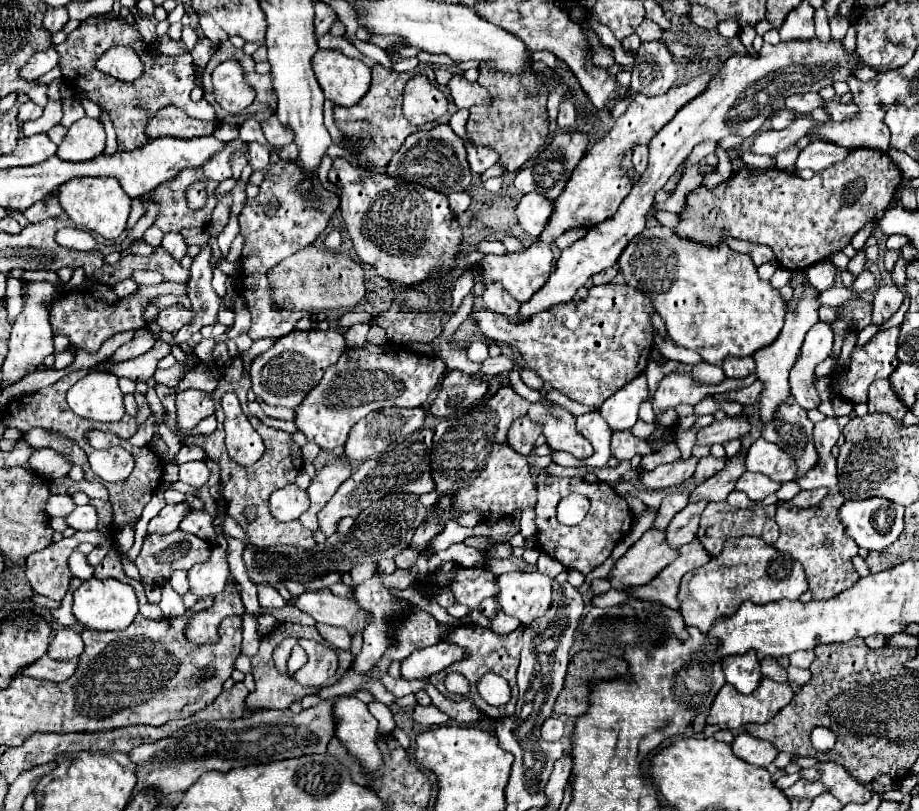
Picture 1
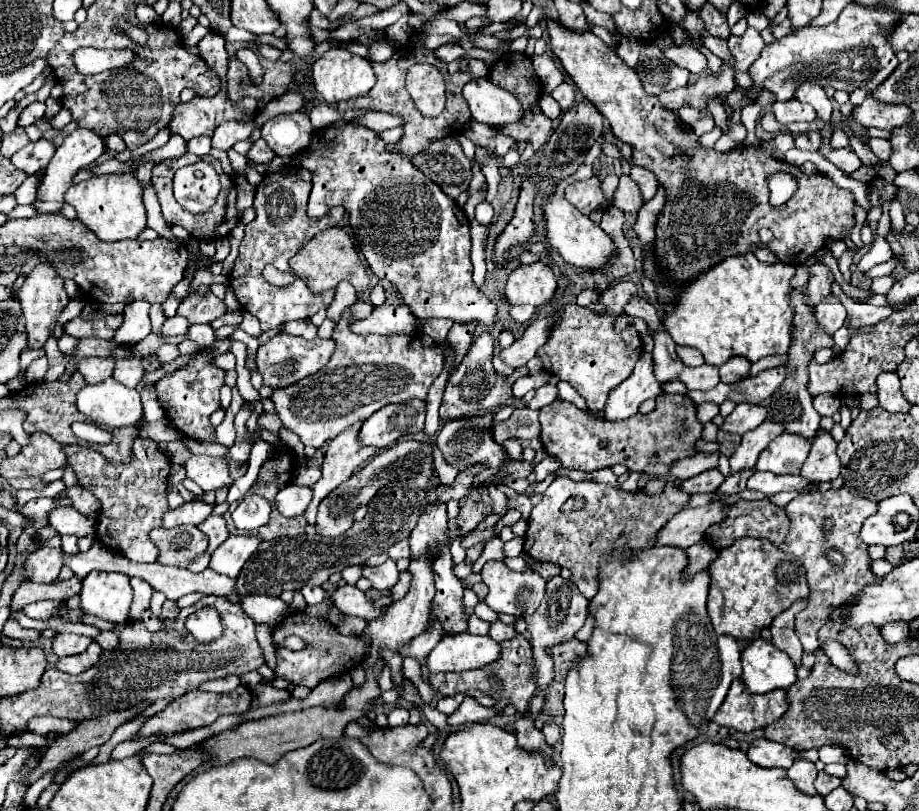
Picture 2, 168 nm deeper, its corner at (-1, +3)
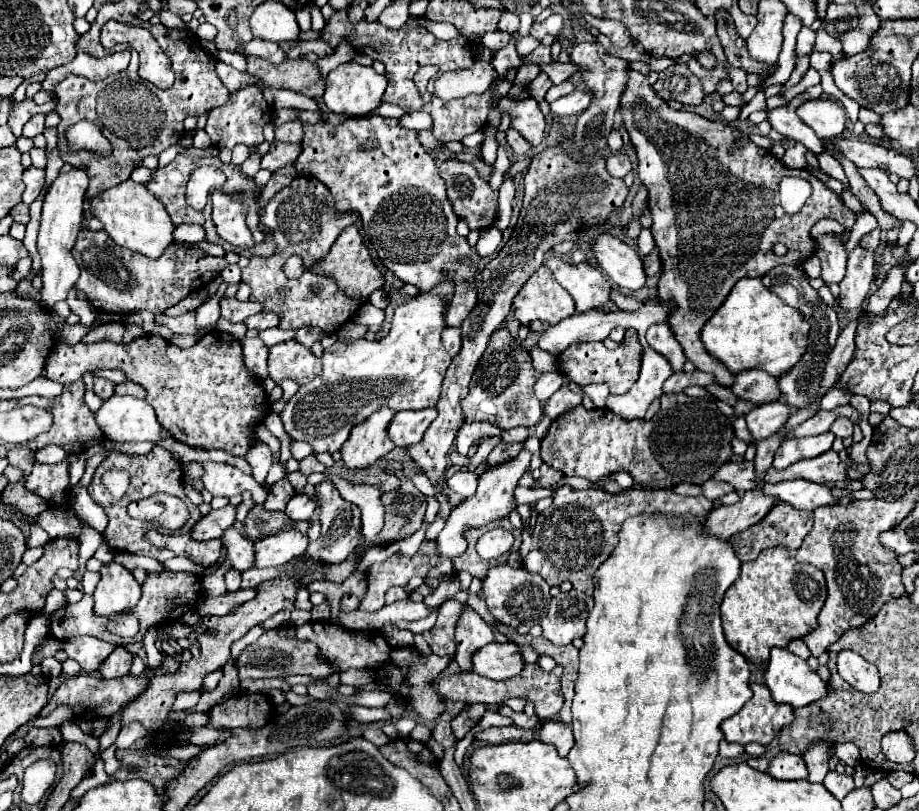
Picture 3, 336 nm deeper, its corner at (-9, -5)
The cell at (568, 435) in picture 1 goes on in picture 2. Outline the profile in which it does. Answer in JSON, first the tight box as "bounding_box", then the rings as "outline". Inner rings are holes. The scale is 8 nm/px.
{"bounding_box":[540,394,702,476],"outline":[[[662,394],[650,414],[634,414],[624,422],[608,422],[590,418],[586,410],[578,410],[570,402],[554,400],[540,408],[544,450],[558,458],[564,468],[592,472],[614,464],[624,464],[630,470],[646,472],[650,476],[664,476],[672,462],[692,456],[694,444],[700,440],[702,424],[696,420],[696,406],[688,396]],[[606,442],[606,446],[602,446]],[[614,442],[614,444],[612,444]]]}

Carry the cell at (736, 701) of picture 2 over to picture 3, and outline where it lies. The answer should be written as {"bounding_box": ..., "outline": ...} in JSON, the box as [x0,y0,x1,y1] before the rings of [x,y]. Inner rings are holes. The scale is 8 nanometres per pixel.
{"bounding_box":[722,684,794,744],"outline":[[[750,684],[754,696],[744,708],[722,722],[722,732],[728,742],[770,744],[784,726],[792,724],[794,708],[788,704],[776,704],[764,684]]]}

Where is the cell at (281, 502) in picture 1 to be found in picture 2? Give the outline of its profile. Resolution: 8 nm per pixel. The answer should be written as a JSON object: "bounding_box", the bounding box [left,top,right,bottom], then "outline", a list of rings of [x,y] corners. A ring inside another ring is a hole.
{"bounding_box":[276,484,312,518],"outline":[[[288,484],[276,494],[276,508],[280,510],[282,516],[294,518],[308,508],[310,500],[312,500],[312,490],[310,488]]]}

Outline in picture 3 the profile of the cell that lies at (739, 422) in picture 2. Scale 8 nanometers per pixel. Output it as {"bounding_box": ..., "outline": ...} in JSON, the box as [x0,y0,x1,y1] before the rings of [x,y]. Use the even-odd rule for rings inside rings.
{"bounding_box":[744,400,792,444],"outline":[[[782,400],[752,408],[744,418],[746,418],[750,434],[754,436],[754,444],[758,440],[768,438],[772,432],[780,430],[786,424],[790,414],[792,414],[792,408],[788,408],[788,404],[784,404]]]}

